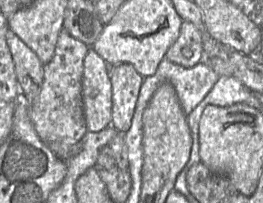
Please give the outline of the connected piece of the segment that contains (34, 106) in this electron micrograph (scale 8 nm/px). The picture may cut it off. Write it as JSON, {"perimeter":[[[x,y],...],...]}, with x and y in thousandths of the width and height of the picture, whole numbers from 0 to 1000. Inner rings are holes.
{"perimeter":[[[236,143],[198,296],[163,325],[163,409],[144,478],[110,517],[110,571],[141,665],[171,704],[285,709],[335,650],[312,498],[312,374],[338,241]]]}

